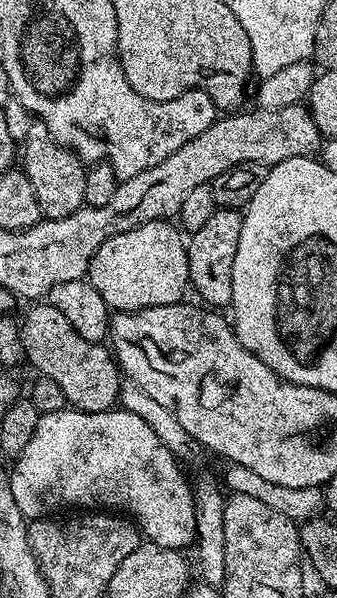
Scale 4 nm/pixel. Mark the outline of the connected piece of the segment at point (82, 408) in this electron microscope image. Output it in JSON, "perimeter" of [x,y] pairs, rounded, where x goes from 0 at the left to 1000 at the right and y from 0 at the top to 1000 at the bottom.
{"perimeter":[[[101,505],[86,510],[77,530],[62,530],[65,594],[104,615],[104,624],[154,632],[178,652],[190,652],[199,677],[234,689],[320,689],[353,674],[356,657],[368,647],[368,629],[356,620],[347,600],[312,574],[261,572],[261,565],[237,565],[214,545],[202,545],[202,532],[166,518],[145,505]]]}

